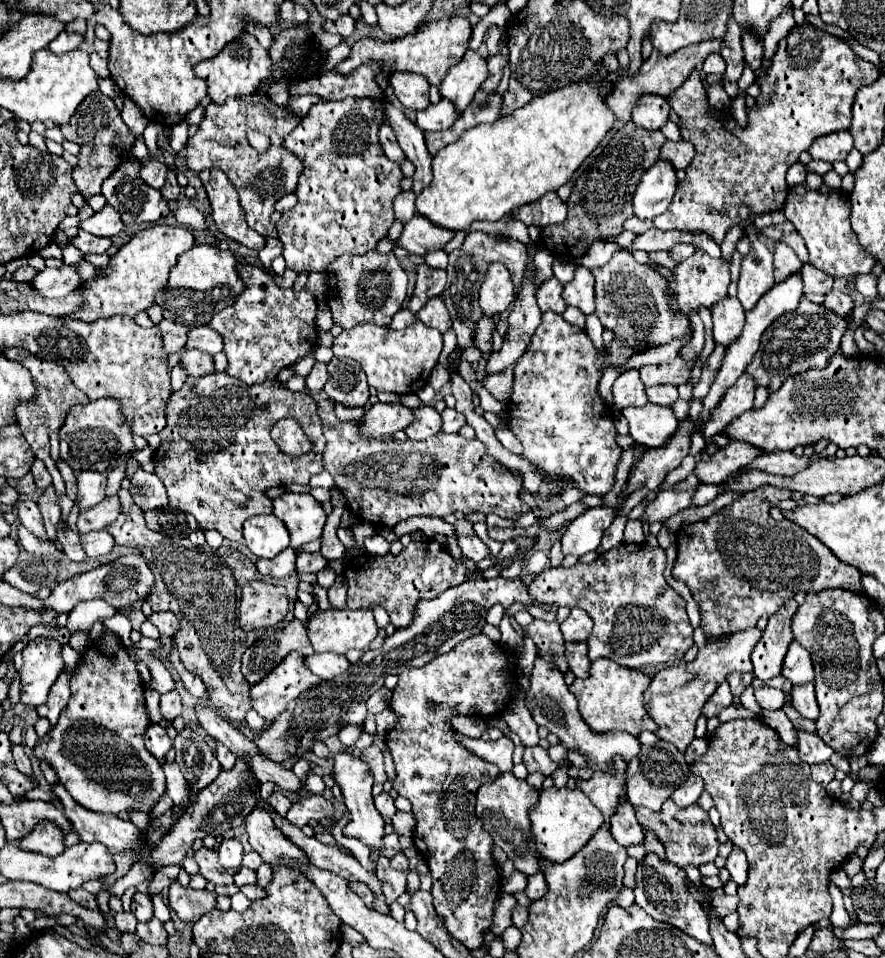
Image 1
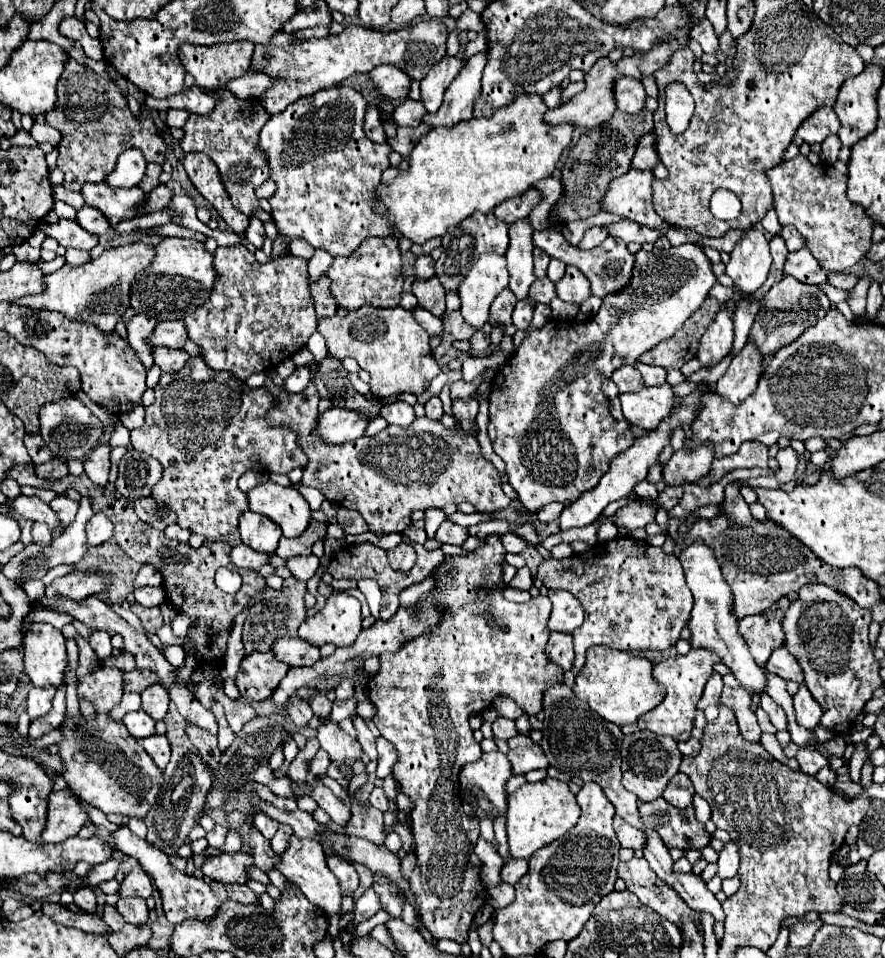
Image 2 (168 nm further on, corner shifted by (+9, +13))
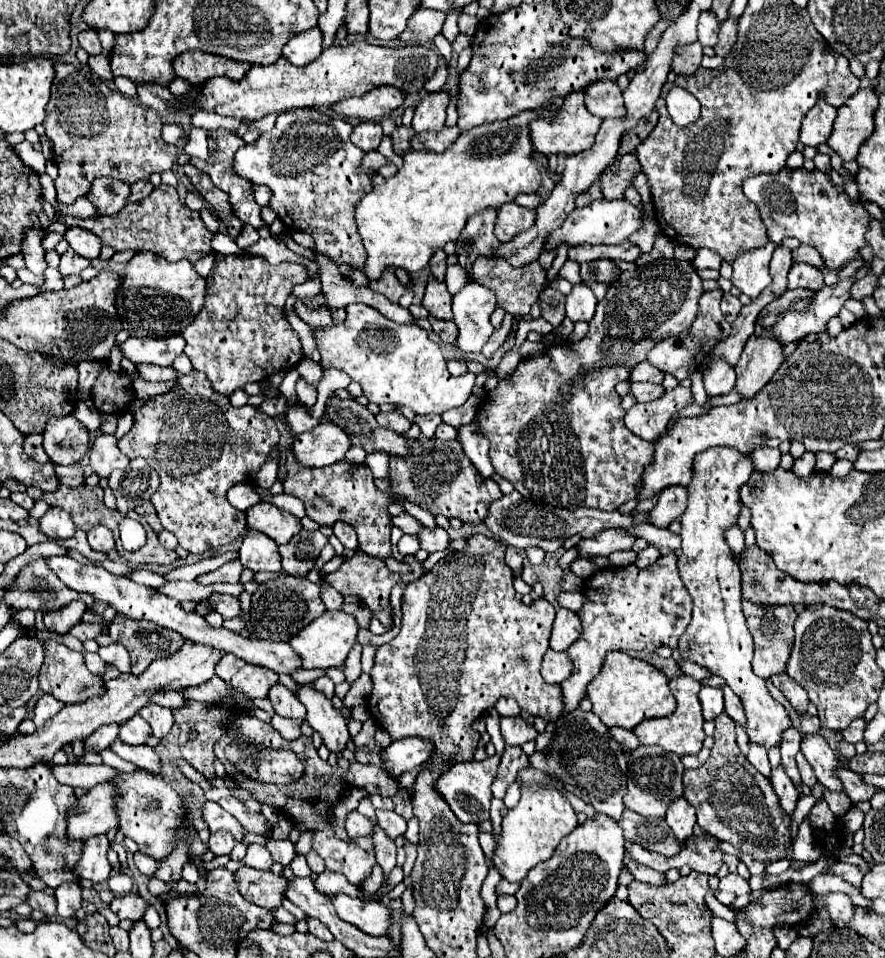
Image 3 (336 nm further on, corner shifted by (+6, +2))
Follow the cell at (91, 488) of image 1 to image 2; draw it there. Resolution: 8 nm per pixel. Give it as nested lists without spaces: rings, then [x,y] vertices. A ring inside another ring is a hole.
[[[97,445],[97,447],[93,449],[93,453],[91,453],[91,459],[87,459],[87,461],[83,463],[85,475],[87,475],[93,483],[97,483],[97,485],[101,485],[101,487],[105,487],[107,481],[109,481],[109,467],[111,467],[111,463],[109,463],[109,453],[111,453],[111,447],[109,447],[109,445]]]

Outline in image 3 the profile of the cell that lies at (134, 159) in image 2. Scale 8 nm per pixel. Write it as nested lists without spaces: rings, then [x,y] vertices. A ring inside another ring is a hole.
[[[96,178],[86,194],[94,208],[102,216],[116,214],[126,206],[126,196],[130,194],[130,186],[124,182],[118,182],[114,178]]]

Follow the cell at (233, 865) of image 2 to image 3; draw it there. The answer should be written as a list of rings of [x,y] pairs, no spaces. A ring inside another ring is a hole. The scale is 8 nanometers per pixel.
[[[240,868],[236,872],[236,878],[240,882],[240,894],[266,908],[266,910],[276,910],[282,906],[282,900],[286,898],[286,878],[276,876],[272,872],[262,872],[254,868]]]

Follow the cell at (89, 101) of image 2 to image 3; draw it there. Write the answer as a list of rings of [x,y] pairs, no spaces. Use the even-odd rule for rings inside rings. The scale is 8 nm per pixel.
[[[58,62],[54,70],[56,76],[46,106],[44,128],[52,140],[52,160],[58,166],[56,192],[60,202],[72,204],[78,196],[84,196],[90,182],[100,176],[132,184],[136,180],[148,180],[154,172],[162,174],[172,168],[178,150],[160,138],[162,118],[154,114],[154,110],[112,90],[88,66]]]

